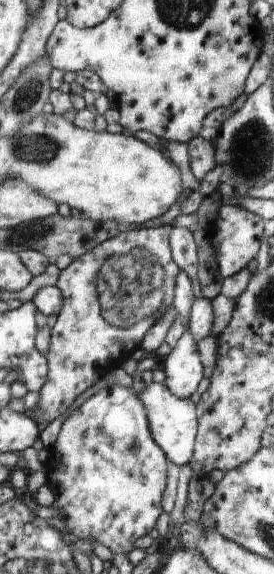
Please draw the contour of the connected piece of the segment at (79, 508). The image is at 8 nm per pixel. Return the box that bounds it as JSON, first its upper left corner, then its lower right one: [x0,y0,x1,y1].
[44,388,167,555]

